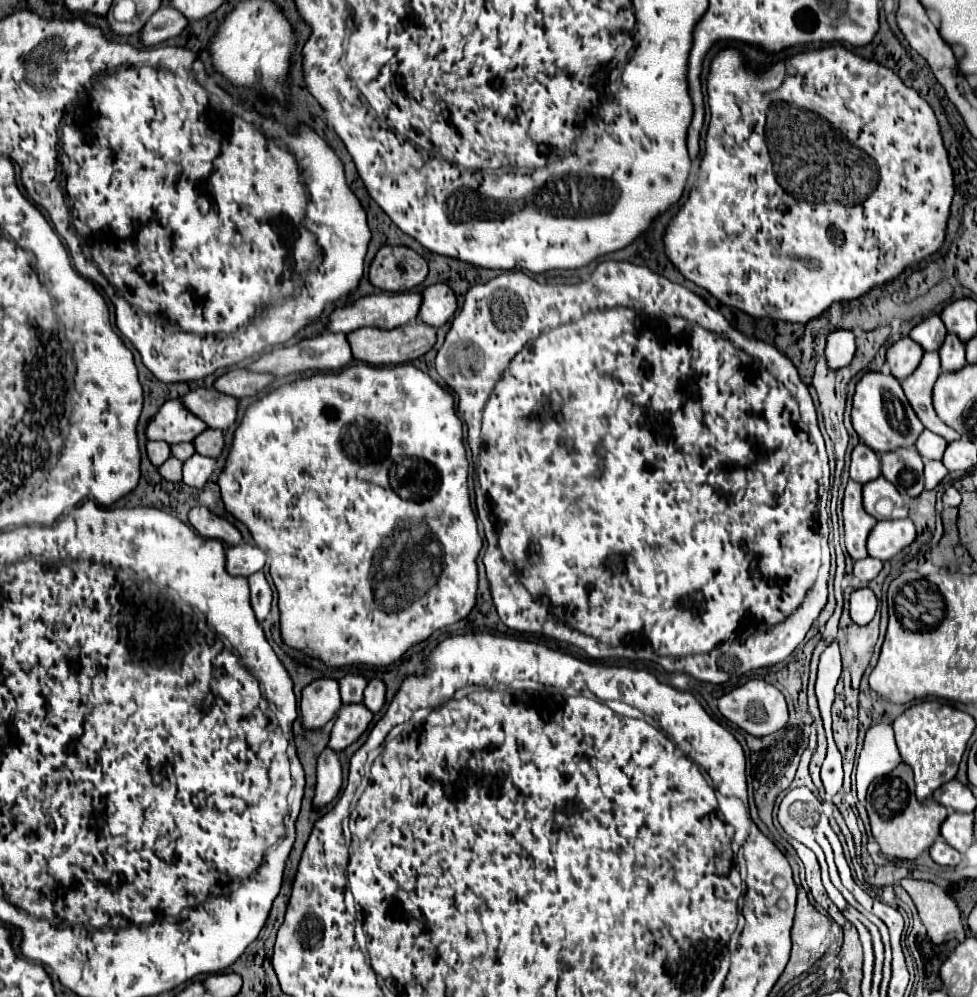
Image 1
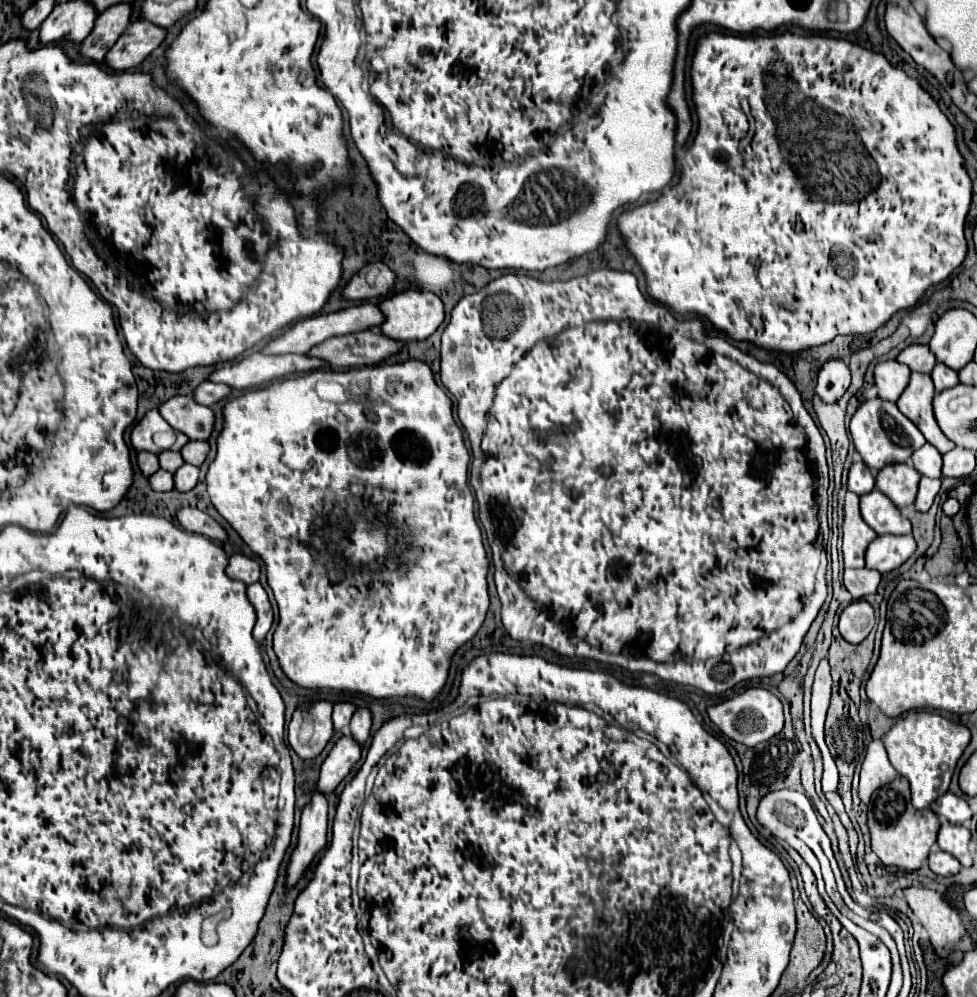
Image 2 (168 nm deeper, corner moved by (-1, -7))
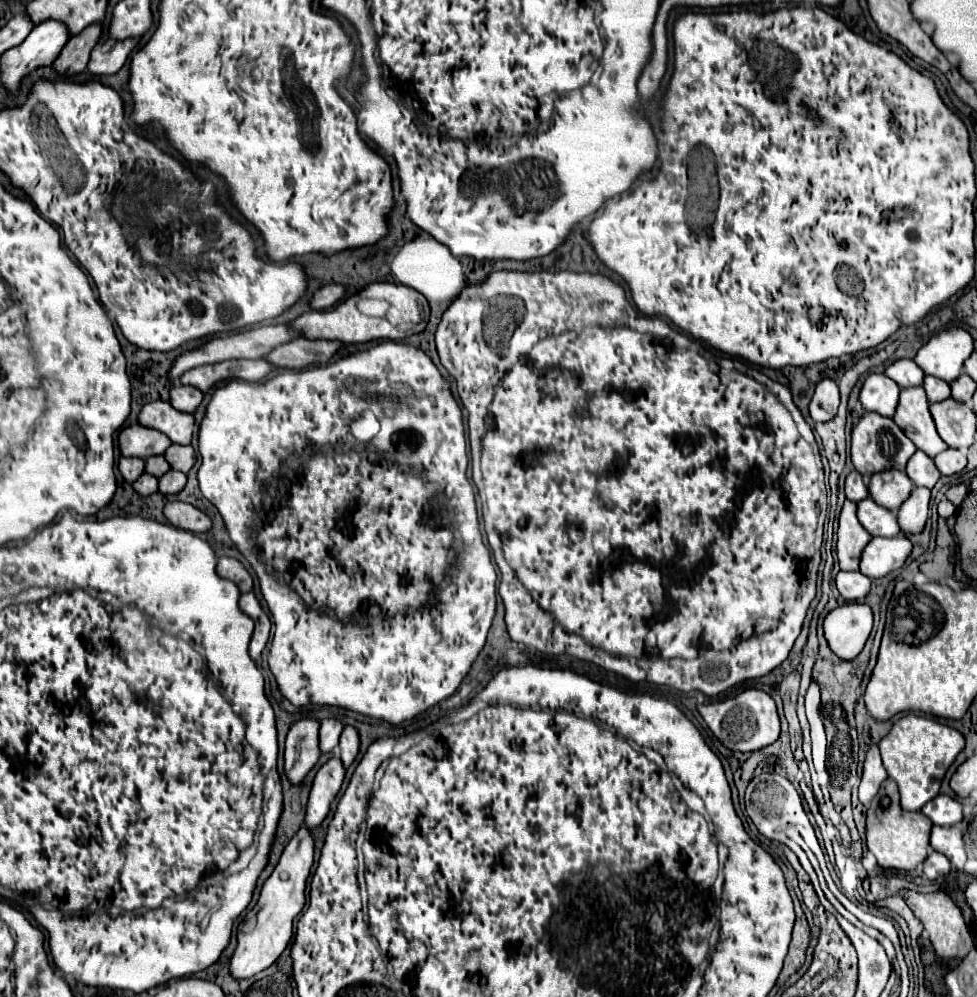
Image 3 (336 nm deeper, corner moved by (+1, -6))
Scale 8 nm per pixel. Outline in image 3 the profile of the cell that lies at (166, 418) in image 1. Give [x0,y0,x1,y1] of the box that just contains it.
[119,424,171,458]

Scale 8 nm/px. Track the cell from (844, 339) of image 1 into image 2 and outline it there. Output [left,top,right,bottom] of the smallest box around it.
[815,359,851,403]

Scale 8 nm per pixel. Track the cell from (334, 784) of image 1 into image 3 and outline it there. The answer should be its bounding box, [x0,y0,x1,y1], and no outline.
[231,824,315,978]

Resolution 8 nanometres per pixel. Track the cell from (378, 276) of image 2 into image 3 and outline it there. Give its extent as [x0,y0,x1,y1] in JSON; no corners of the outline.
[311,284,347,310]

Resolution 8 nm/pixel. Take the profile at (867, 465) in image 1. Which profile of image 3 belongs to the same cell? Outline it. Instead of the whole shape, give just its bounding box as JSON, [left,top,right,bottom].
[845,470,869,502]

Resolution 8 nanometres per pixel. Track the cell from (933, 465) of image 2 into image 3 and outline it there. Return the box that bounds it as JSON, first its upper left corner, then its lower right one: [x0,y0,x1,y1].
[907,450,939,488]

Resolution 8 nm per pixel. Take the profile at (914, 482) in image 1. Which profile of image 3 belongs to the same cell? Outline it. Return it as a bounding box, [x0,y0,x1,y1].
[869,468,913,512]

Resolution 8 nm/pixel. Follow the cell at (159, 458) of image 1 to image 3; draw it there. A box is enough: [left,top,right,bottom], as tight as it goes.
[119,458,145,482]

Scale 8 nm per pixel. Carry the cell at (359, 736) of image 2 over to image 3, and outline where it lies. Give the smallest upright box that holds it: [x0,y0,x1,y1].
[339,726,359,766]

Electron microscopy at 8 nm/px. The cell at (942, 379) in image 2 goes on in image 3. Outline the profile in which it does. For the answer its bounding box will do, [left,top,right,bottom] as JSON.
[923,376,951,402]

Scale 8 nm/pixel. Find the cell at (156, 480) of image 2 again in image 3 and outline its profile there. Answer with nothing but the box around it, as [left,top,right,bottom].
[133,472,159,496]

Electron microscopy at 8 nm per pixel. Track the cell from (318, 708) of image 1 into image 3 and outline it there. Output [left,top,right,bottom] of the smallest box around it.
[285,718,321,784]

